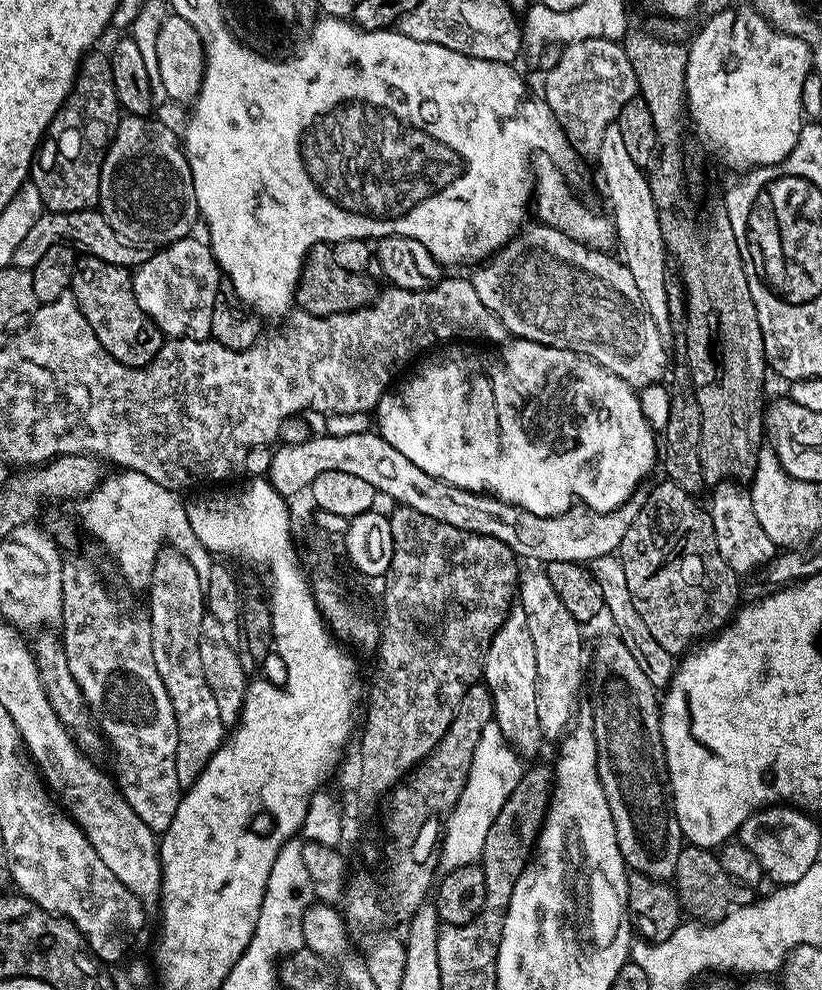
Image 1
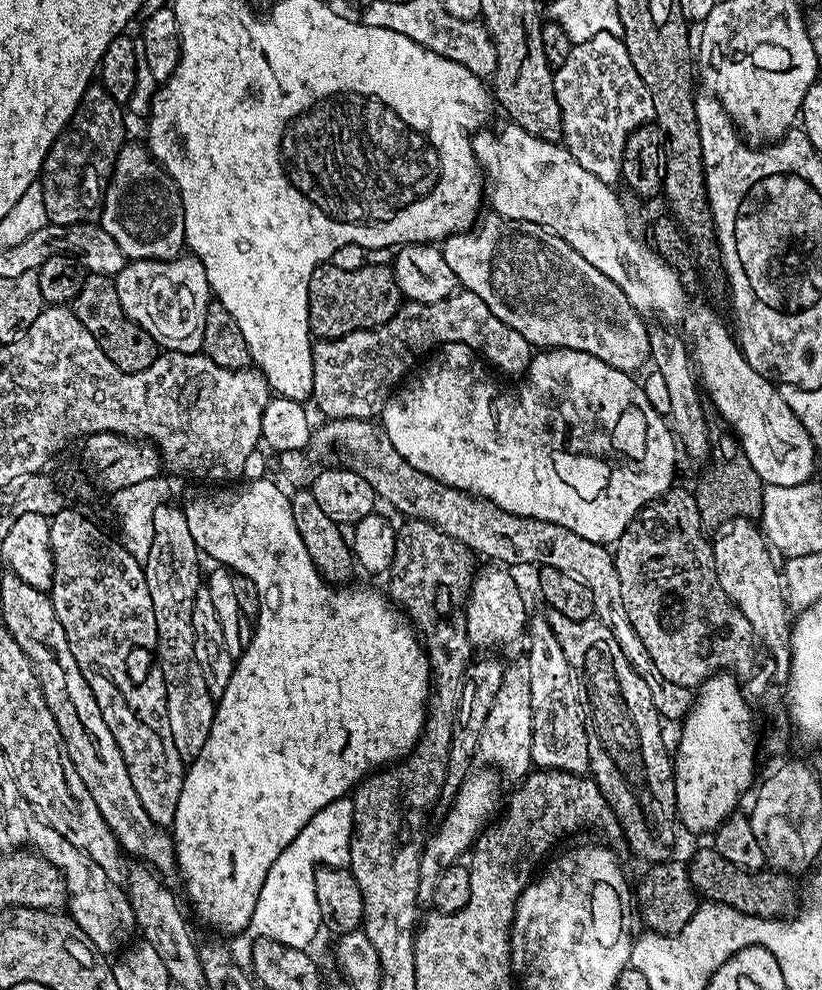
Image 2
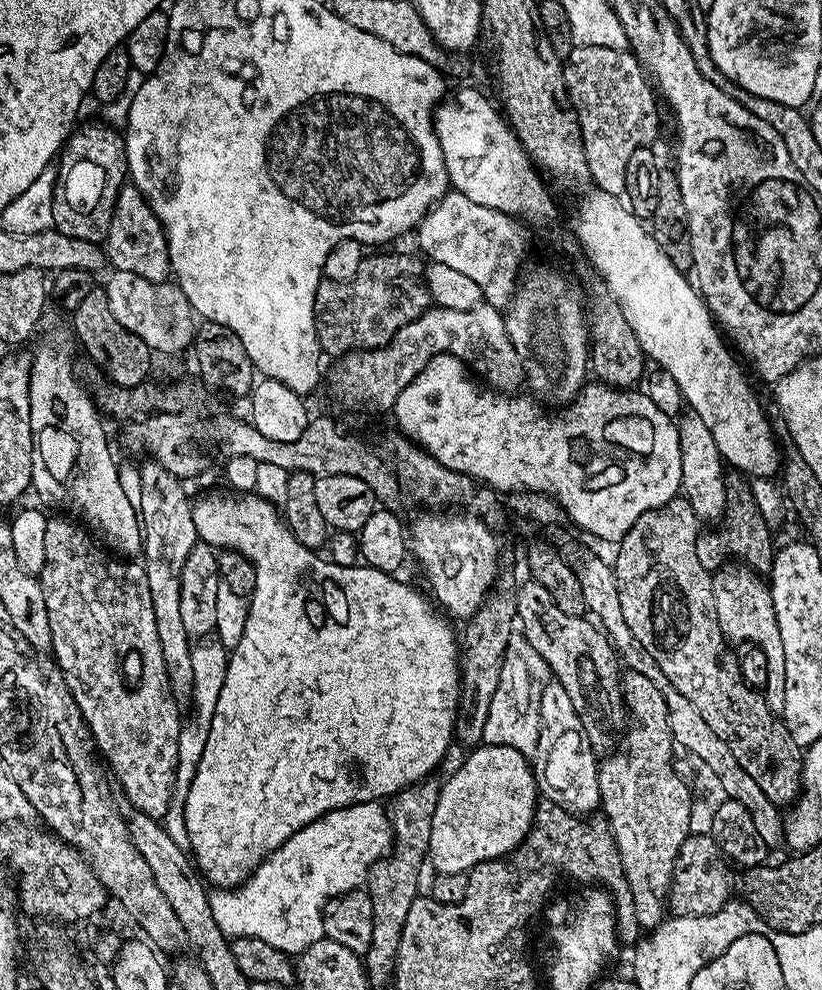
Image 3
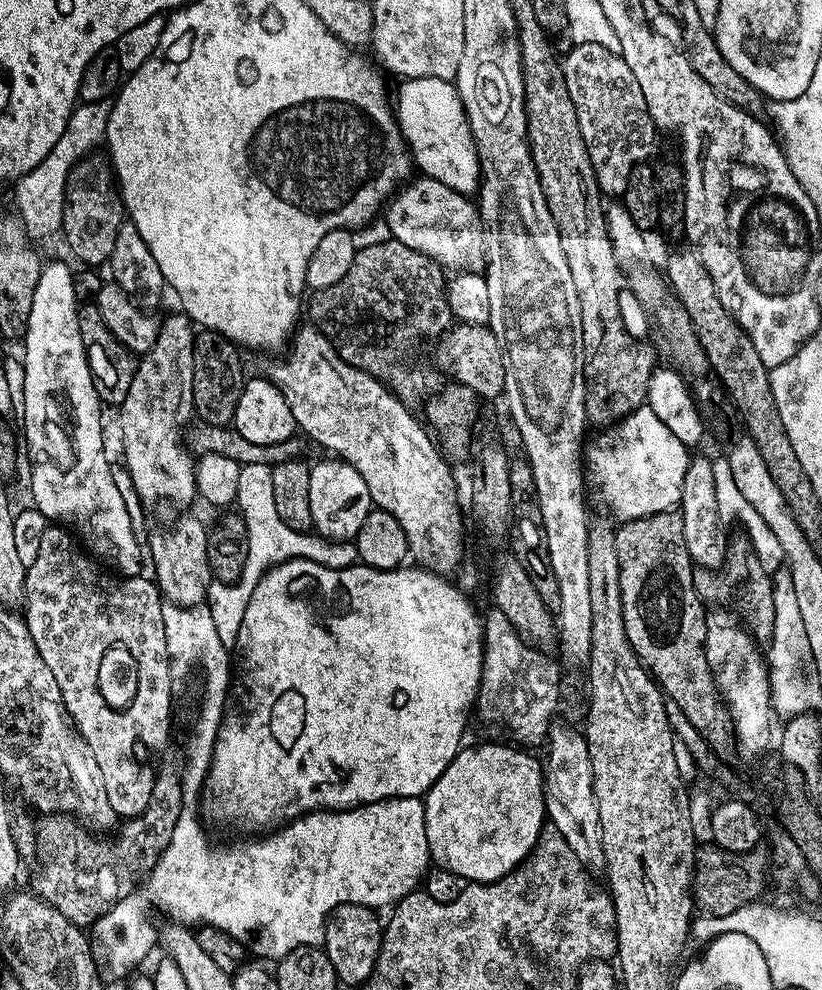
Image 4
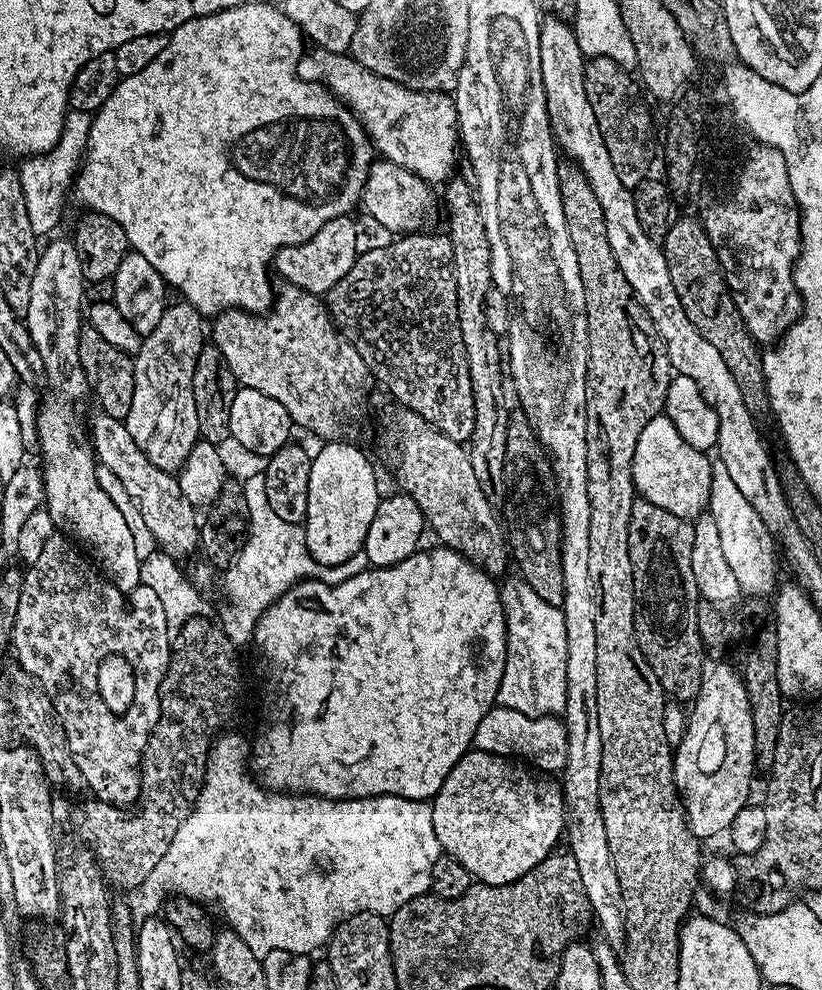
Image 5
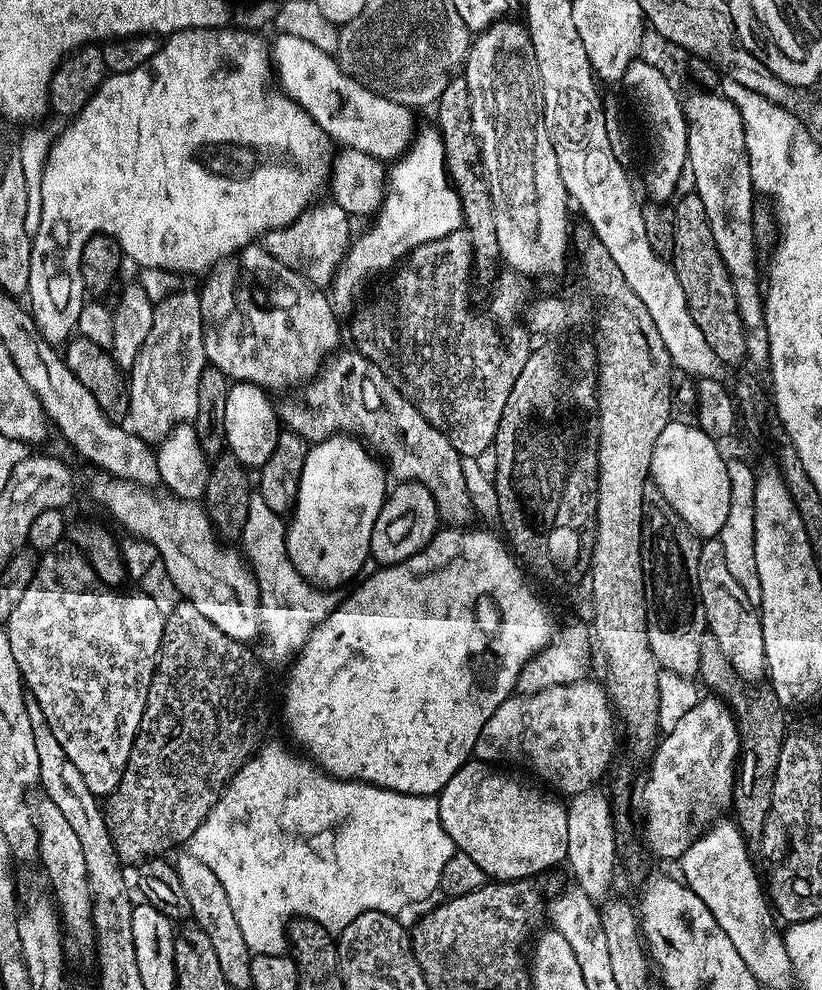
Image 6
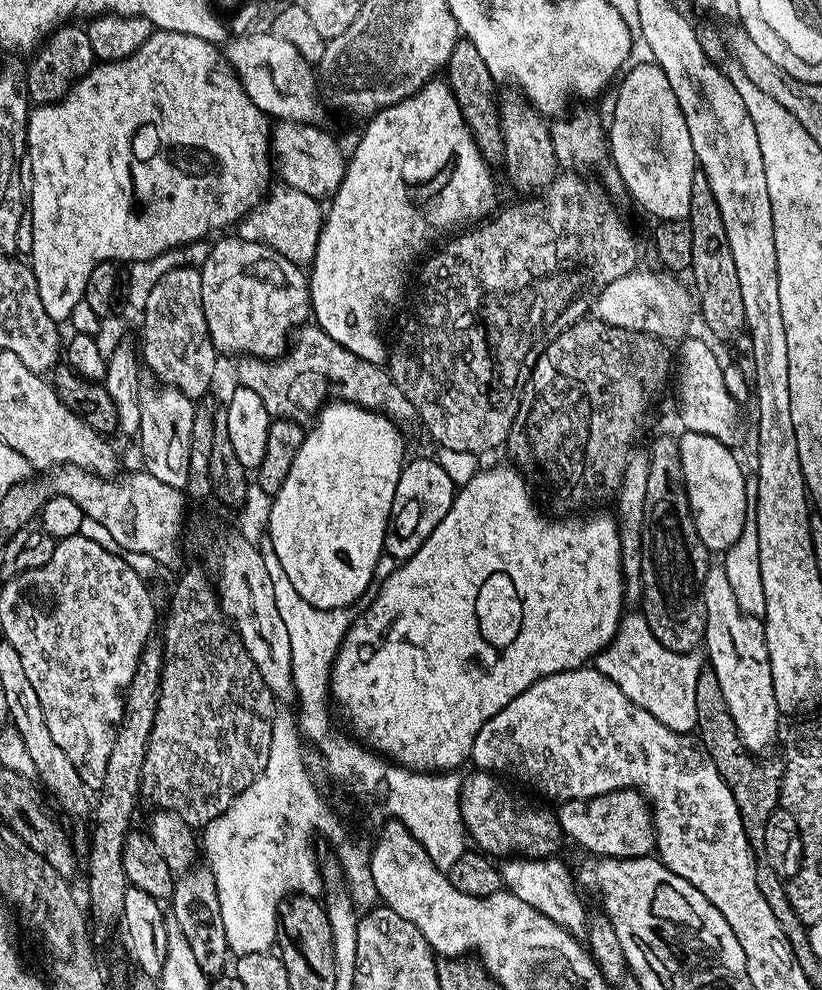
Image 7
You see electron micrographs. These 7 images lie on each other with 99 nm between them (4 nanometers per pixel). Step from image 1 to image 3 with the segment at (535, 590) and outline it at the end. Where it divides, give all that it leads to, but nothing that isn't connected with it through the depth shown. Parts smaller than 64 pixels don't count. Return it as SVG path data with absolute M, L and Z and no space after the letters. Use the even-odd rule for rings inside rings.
M557 680L550 682L541 692L539 689L536 700L538 743L530 758L531 770L539 793L549 803L573 815L586 816L592 810L597 811L600 805L598 756L565 687Z

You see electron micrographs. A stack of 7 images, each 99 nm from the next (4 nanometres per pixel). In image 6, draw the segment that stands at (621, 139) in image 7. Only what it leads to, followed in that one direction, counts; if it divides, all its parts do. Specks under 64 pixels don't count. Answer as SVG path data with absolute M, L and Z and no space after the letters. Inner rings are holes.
M644 58L633 60L626 70L623 87L632 88L632 92L644 103L644 112L648 115L648 128L652 131L652 140L656 143L656 153L652 156L652 165L644 176L644 184L653 201L668 202L677 195L680 175L685 175L688 163L688 123L684 117L681 97L676 97L668 76L656 64L647 64ZM676 192L676 193L675 193ZM673 195L673 196L672 196ZM672 196L672 197L671 197Z

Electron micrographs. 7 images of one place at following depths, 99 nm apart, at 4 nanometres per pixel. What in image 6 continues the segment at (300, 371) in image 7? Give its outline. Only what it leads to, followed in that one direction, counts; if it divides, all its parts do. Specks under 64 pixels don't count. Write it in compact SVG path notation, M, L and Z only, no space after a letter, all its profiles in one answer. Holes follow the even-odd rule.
M355 350L344 351L337 351L331 358L325 360L324 367L317 376L309 380L295 394L285 395L281 399L285 400L275 405L279 423L287 431L297 432L303 440L308 441L309 445L341 434L363 438L379 453L387 471L391 475L393 472L397 476L395 478L397 481L415 482L426 486L426 490L436 503L436 515L445 525L467 525L471 521L468 519L472 516L472 496L468 493L468 480L464 477L465 461L460 453L456 452L445 436L396 389L394 382L390 382L386 374L382 374L382 370L374 366L374 362L370 362L370 358Z

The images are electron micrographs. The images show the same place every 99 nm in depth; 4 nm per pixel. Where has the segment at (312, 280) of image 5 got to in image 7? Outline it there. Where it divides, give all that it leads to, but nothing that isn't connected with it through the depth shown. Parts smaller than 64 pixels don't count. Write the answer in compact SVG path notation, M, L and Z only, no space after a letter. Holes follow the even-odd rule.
M287 186L279 187L276 189L273 187L257 207L251 208L239 220L238 235L246 242L258 242L274 249L278 254L282 254L282 258L286 258L294 265L311 265L318 250L320 230L324 227L325 209L315 196L302 194L302 190L294 190Z

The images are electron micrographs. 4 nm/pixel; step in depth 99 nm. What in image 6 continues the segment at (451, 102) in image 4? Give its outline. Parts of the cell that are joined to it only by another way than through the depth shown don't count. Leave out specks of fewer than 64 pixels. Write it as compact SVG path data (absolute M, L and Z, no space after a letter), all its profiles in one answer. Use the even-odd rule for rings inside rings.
M280 34L270 44L270 59L274 69L275 79L280 79L279 91L289 96L318 126L327 133L331 139L344 148L362 150L362 154L370 154L374 159L381 162L392 162L408 151L408 145L412 143L412 137L417 131L418 123L414 117L413 109L407 108L404 104L394 102L385 96L379 96L372 92L365 84L360 84L353 76L347 76L340 69L333 53L326 50L318 50L311 42L305 42L302 38L294 38L294 34Z

